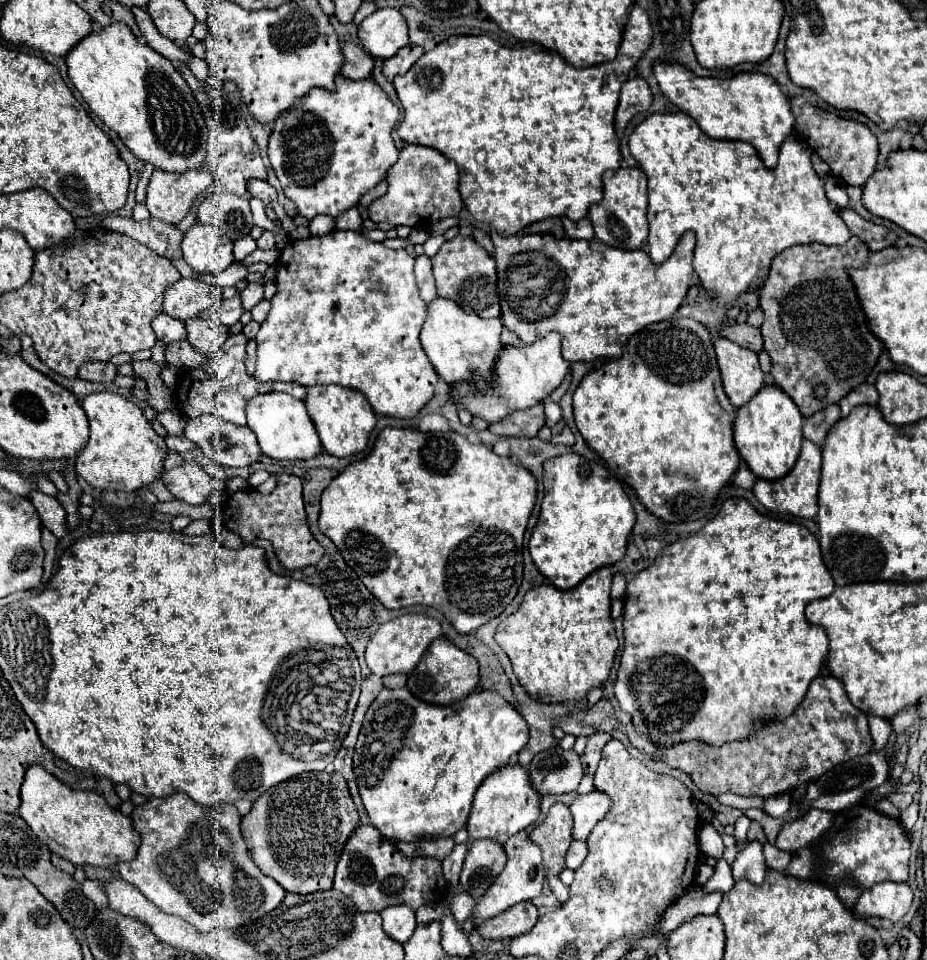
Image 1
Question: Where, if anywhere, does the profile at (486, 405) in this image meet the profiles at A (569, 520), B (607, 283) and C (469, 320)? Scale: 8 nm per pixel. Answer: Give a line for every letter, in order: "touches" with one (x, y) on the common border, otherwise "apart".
A: apart
B: touches (560, 343)
C: touches (491, 373)

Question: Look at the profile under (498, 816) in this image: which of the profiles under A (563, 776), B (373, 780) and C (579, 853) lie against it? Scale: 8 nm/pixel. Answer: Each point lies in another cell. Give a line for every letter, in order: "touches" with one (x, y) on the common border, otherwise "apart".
A: touches (532, 783)
B: touches (480, 784)
C: apart

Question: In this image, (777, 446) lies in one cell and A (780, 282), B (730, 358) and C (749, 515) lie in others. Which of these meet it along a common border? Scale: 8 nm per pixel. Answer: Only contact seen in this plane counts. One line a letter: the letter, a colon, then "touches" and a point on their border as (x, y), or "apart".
A: touches (791, 398)
B: touches (751, 397)
C: apart

